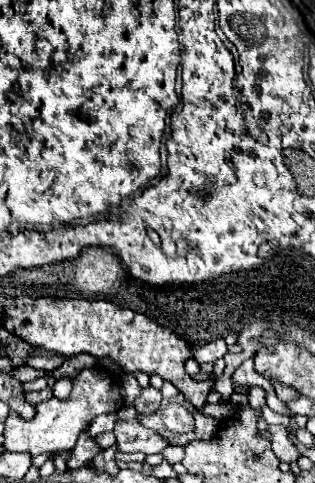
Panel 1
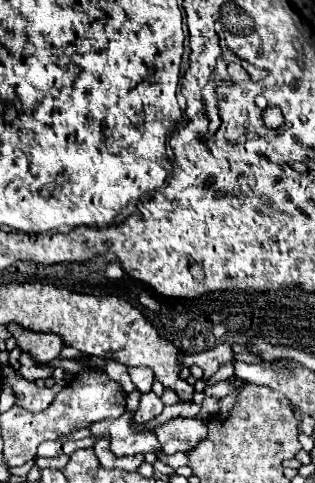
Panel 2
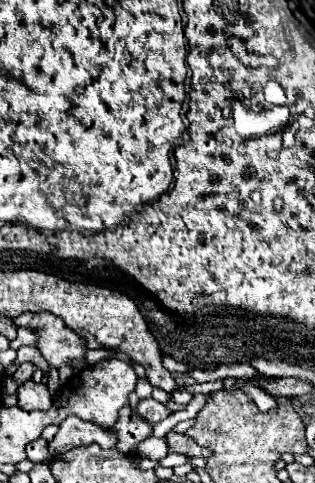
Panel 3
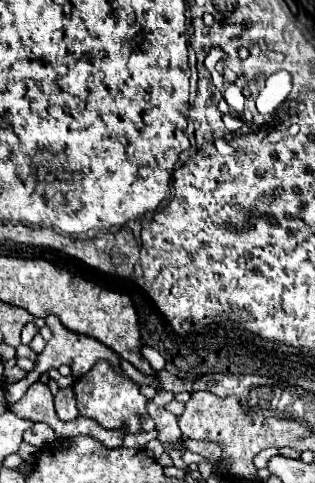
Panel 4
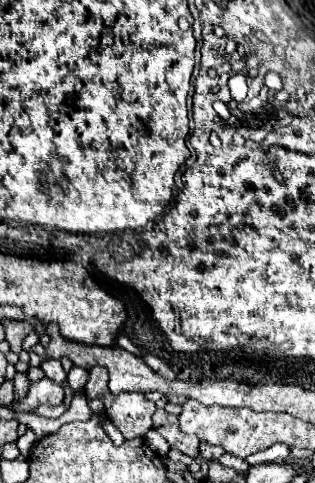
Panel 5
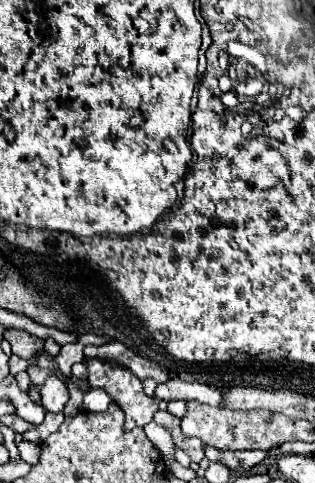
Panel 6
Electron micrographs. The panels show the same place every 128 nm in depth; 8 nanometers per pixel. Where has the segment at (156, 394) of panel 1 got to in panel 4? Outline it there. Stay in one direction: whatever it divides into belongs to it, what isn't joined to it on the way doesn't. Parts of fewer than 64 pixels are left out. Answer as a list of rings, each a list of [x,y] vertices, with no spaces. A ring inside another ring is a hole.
[[[152,400],[148,402],[148,414],[150,414],[150,418],[156,422],[156,430],[160,432],[160,442],[168,448],[168,444],[170,442],[174,442],[176,444],[176,448],[178,450],[182,450],[182,432],[180,432],[180,428],[178,428],[178,418],[172,414],[172,412],[168,412],[166,408],[160,408],[160,406],[156,406]]]

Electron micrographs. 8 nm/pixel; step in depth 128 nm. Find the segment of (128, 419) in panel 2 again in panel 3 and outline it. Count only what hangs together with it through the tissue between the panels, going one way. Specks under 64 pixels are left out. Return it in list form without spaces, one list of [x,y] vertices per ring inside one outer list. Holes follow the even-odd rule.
[[[68,416],[64,422],[59,425],[59,430],[54,439],[49,442],[48,450],[51,456],[58,456],[76,446],[86,446],[86,444],[100,444],[102,448],[116,448],[118,438],[110,428],[84,422],[78,416]],[[150,436],[150,438],[146,438],[144,442],[138,444],[136,452],[138,452],[140,456],[150,458],[150,460],[160,460],[160,458],[164,458],[164,456],[168,454],[168,444],[166,444],[164,438],[154,438],[154,436]]]

